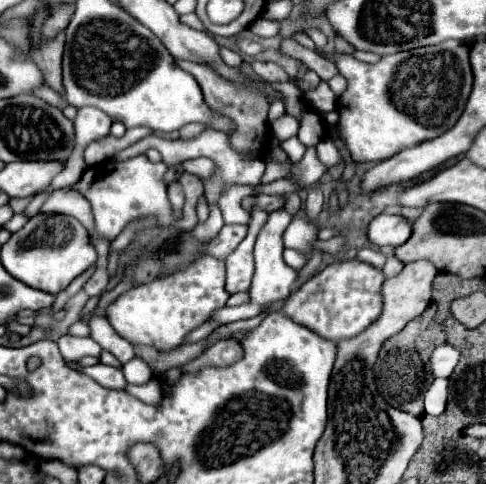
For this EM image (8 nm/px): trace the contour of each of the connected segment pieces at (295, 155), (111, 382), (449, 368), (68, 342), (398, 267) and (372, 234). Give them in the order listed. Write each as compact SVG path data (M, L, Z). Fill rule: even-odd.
M297 136L282 142L282 148L286 150L293 162L300 161L306 152L306 147L298 140Z
M76 364L76 370L94 378L100 386L104 388L114 388L114 390L124 390L126 386L126 378L122 374L120 368L114 368L114 366L106 366L106 364L96 364L96 366L80 366Z
M442 344L434 350L432 354L432 374L436 378L450 378L450 374L454 372L456 364L458 364L458 358L460 358L460 352L450 346L450 344Z
M64 334L58 340L58 346L60 346L60 352L62 352L64 360L68 360L68 362L76 362L84 356L100 356L100 352L102 352L102 348L90 336L80 338L80 336Z
M388 254L382 272L384 272L386 278L392 278L392 276L398 276L402 272L402 268L404 268L404 264L396 258L396 254Z
M380 214L368 226L368 240L376 246L402 246L412 234L412 226L402 216Z

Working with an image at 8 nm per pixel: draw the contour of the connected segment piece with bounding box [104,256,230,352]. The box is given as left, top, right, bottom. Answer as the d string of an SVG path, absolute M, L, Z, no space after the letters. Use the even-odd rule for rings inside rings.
M202 256L202 260L196 260L186 272L178 272L178 276L158 278L120 294L106 308L104 316L112 328L132 344L150 344L160 352L178 348L190 330L206 322L206 316L216 308L222 308L230 298L224 288L224 274L222 260Z

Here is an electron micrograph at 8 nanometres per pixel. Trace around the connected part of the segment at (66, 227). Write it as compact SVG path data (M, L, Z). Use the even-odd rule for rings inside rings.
M36 214L26 226L12 234L12 238L2 246L2 264L4 268L20 282L58 294L64 290L76 276L86 272L96 264L96 250L90 246L88 230L72 216L66 214Z

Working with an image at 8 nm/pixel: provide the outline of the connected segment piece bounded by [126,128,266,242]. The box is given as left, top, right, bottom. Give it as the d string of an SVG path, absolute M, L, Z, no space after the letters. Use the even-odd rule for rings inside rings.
M212 128L206 130L206 132L202 132L202 134L200 134L198 138L194 138L194 140L171 141L162 139L156 135L147 136L127 147L126 156L144 154L150 148L156 148L162 155L162 160L167 165L182 163L183 159L185 161L193 157L206 157L214 160L214 164L216 164L214 174L212 174L210 178L204 178L204 180L202 180L202 182L204 182L204 194L206 194L206 200L208 200L208 204L210 204L210 216L208 216L206 222L200 222L200 224L192 230L192 234L194 234L200 242L206 242L206 240L210 240L212 236L216 236L218 230L220 230L222 224L224 224L222 212L220 212L220 208L218 208L218 198L220 198L220 194L222 194L228 186L234 186L234 184L250 184L250 186L260 184L260 178L262 178L264 166L266 166L262 158L246 158L244 154L234 152L234 150L228 146L228 136L226 136L224 132L218 132L218 130L212 130Z

